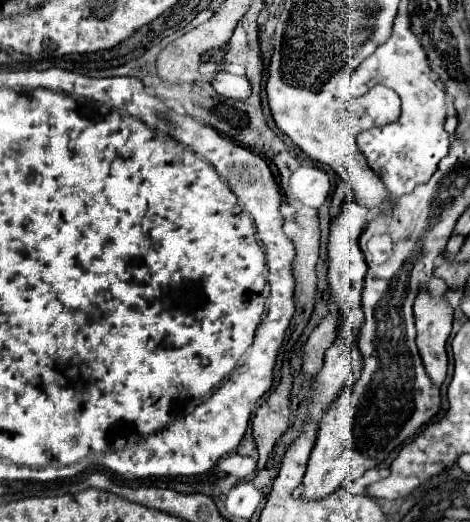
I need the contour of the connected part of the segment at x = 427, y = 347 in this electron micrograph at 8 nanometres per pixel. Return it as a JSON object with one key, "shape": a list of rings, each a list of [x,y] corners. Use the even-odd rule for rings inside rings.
{"shape":[[[419,290],[415,298],[415,326],[417,326],[417,348],[423,358],[429,378],[441,386],[447,374],[447,352],[445,342],[451,334],[453,308],[445,296],[433,298],[427,290]]]}

